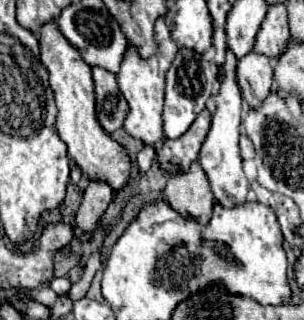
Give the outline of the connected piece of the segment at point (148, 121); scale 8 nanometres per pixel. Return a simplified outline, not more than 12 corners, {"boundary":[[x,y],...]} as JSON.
{"boundary":[[165,16],[155,22],[157,52],[127,46],[117,74],[129,102],[125,130],[163,138],[165,74],[179,46]]}

